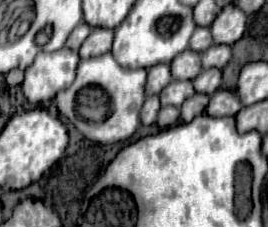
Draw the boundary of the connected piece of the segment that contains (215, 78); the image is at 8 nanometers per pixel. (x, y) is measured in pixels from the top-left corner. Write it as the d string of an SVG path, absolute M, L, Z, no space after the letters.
M208 69L208 71L202 71L194 81L194 89L196 93L206 93L206 95L212 95L220 89L220 83L222 83L222 71L220 69Z

